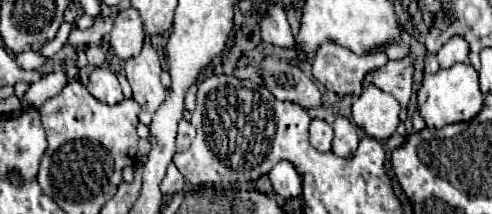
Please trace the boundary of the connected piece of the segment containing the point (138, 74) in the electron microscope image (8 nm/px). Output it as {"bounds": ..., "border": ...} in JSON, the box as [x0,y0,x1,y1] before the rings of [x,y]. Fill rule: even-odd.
{"bounds":[125,38,167,126],"border":[[[149,38],[137,58],[125,62],[127,82],[133,90],[133,100],[139,103],[139,121],[147,126],[157,109],[167,100],[167,92],[161,84],[161,64],[157,52],[151,48]]]}

